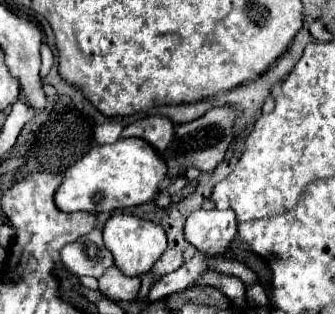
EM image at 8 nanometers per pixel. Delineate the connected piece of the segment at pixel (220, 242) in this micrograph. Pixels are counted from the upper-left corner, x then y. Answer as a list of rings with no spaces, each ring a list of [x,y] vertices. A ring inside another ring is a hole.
[[[196,210],[188,216],[184,236],[200,252],[220,254],[236,236],[238,224],[232,210]]]

